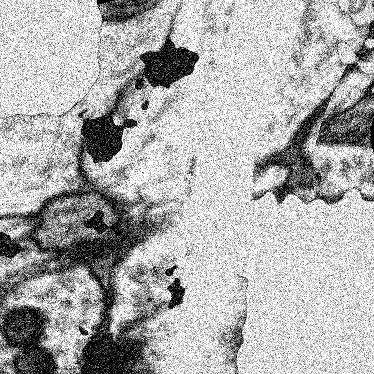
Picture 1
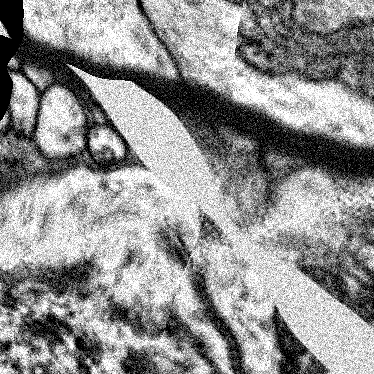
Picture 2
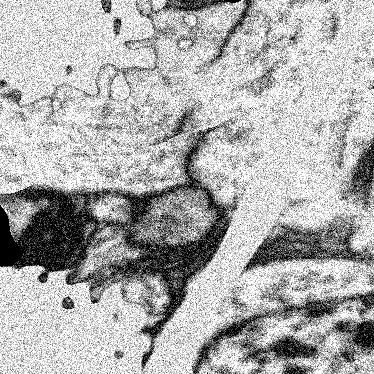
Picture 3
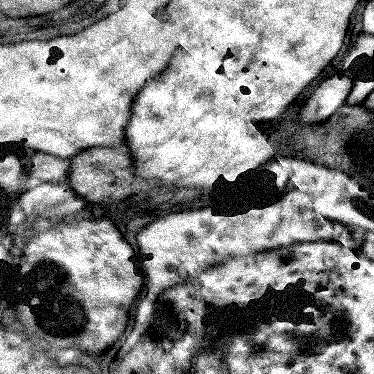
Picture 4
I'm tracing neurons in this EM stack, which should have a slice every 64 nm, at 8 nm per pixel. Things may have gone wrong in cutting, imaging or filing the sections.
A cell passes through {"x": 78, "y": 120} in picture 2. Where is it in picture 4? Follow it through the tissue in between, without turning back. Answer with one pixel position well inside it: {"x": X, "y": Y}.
{"x": 333, "y": 94}

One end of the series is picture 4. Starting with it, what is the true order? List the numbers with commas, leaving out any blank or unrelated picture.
4, 1, 3, 2

